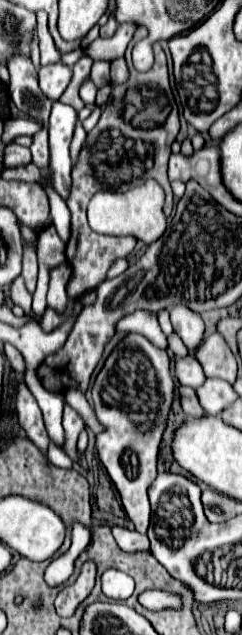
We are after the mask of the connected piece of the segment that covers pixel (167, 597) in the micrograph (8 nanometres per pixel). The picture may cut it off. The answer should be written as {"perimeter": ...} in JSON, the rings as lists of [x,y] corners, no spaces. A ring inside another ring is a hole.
{"perimeter":[[[145,591],[143,597],[141,597],[141,605],[147,607],[147,609],[167,609],[169,605],[179,607],[179,595],[171,595],[171,593],[165,593],[165,591]]]}

